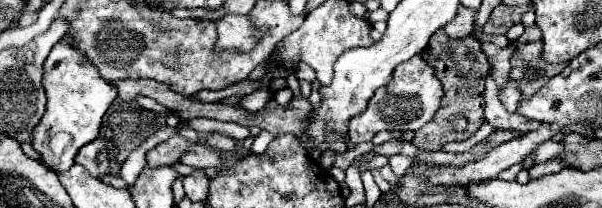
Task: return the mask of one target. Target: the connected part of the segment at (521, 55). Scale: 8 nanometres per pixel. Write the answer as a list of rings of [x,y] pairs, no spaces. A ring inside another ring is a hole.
[[[542,41],[518,43],[510,63],[512,63],[510,77],[514,81],[518,81],[518,89],[522,91],[522,99],[530,99],[548,79],[562,73],[562,69],[568,64],[546,63],[542,59]],[[538,79],[540,79],[540,83],[534,83]]]

